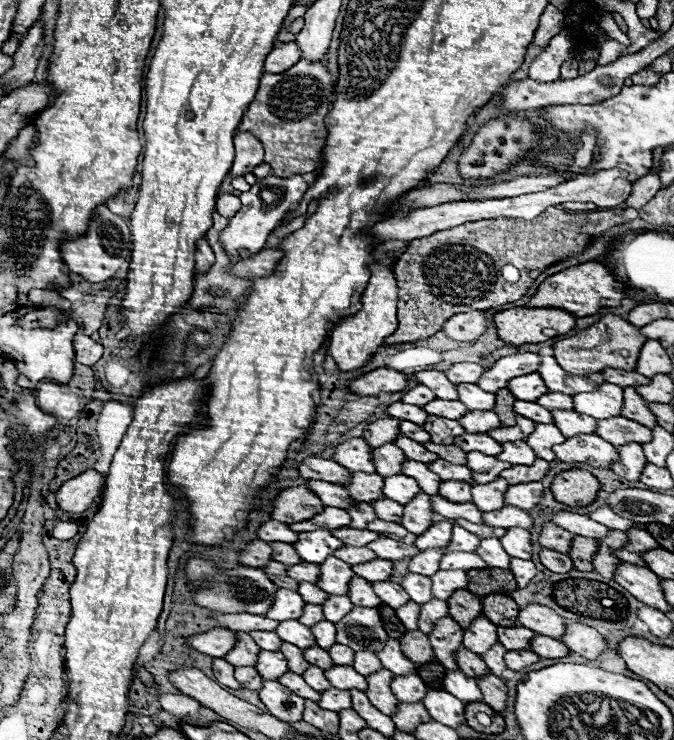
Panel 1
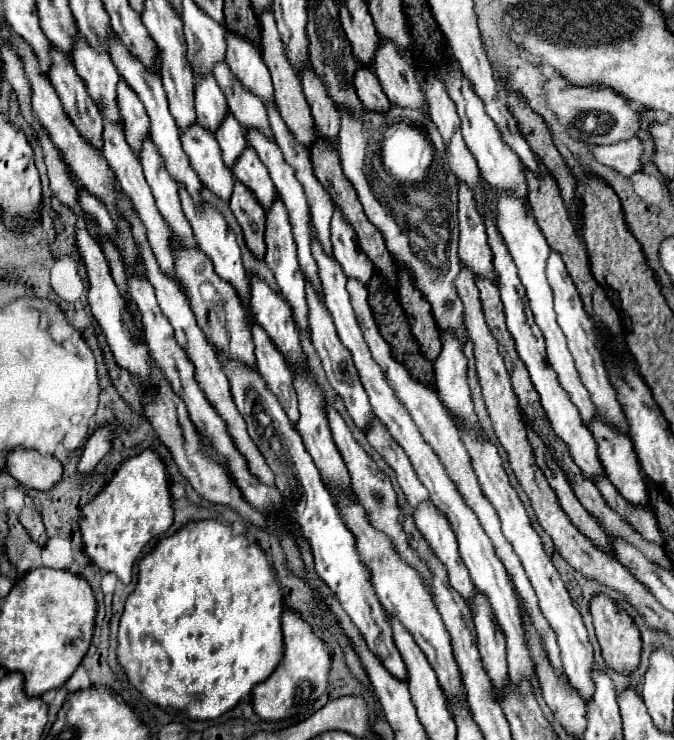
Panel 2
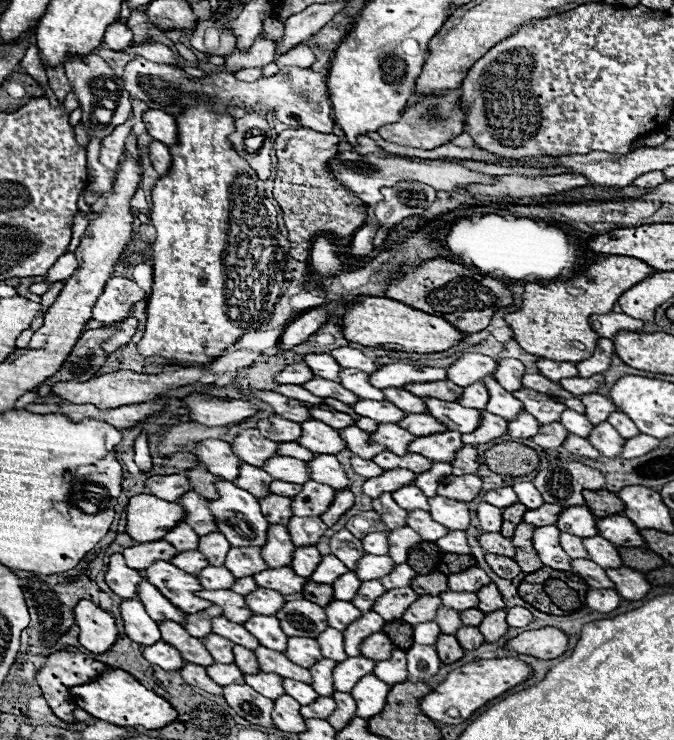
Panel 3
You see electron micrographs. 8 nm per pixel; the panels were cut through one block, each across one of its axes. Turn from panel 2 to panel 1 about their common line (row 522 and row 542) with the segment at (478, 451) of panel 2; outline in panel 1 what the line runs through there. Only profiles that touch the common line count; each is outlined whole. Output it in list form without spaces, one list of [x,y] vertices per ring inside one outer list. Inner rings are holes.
[[[510,528],[502,538],[500,538],[504,550],[512,558],[532,558],[532,544],[530,544],[530,530],[524,528]]]

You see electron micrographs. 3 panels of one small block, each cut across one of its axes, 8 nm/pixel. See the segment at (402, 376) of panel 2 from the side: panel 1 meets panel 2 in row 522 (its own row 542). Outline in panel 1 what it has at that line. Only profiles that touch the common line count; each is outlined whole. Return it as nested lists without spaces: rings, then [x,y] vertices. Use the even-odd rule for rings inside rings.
[[[482,538],[476,554],[480,554],[488,566],[508,570],[508,558],[510,558],[510,554],[500,546],[498,538]]]

